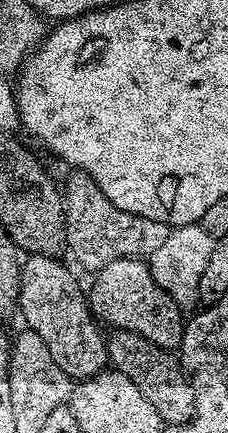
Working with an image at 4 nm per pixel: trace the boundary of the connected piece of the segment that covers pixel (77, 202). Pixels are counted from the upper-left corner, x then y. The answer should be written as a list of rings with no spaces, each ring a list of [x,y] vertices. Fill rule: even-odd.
[[[73,169],[63,181],[65,207],[65,244],[68,252],[85,269],[96,271],[115,263],[115,259],[147,259],[167,239],[170,226],[155,223],[155,219],[143,219],[131,215],[131,211],[119,211],[89,175],[82,169]]]

